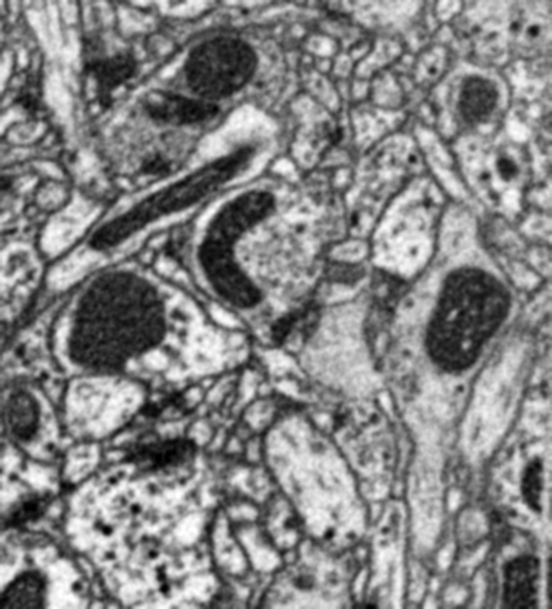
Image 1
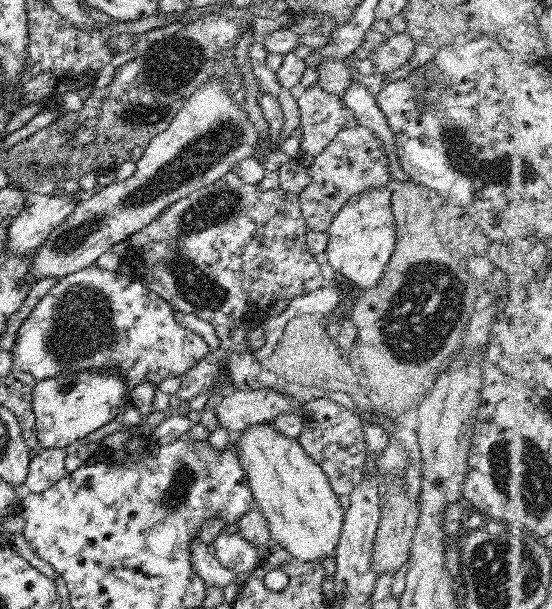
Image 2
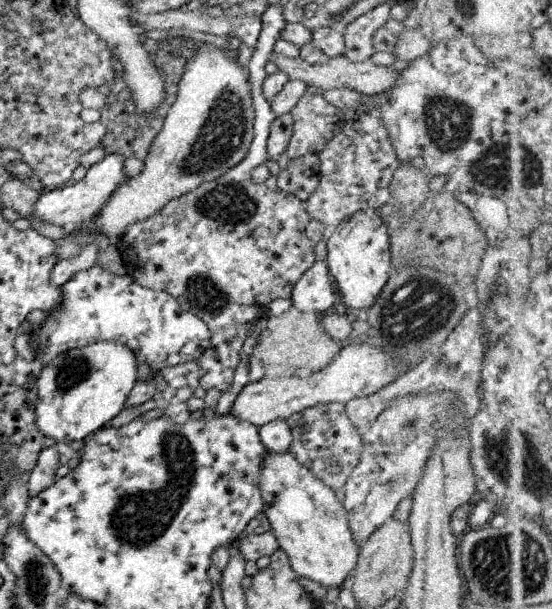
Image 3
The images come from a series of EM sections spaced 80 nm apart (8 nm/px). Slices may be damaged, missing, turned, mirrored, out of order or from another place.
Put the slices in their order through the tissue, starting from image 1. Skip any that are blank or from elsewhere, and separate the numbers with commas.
1, 2, 3

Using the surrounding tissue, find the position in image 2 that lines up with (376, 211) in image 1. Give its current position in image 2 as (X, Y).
(333, 207)

